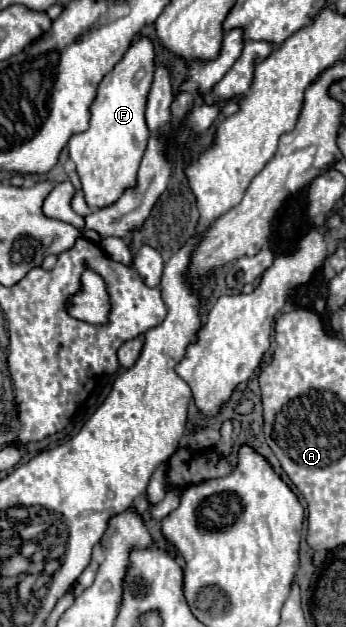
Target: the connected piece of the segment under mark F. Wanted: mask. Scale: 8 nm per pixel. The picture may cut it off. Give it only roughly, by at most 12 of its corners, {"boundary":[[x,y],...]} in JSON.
{"boundary":[[142,37],[102,79],[68,143],[88,207],[136,185],[154,47]]}

